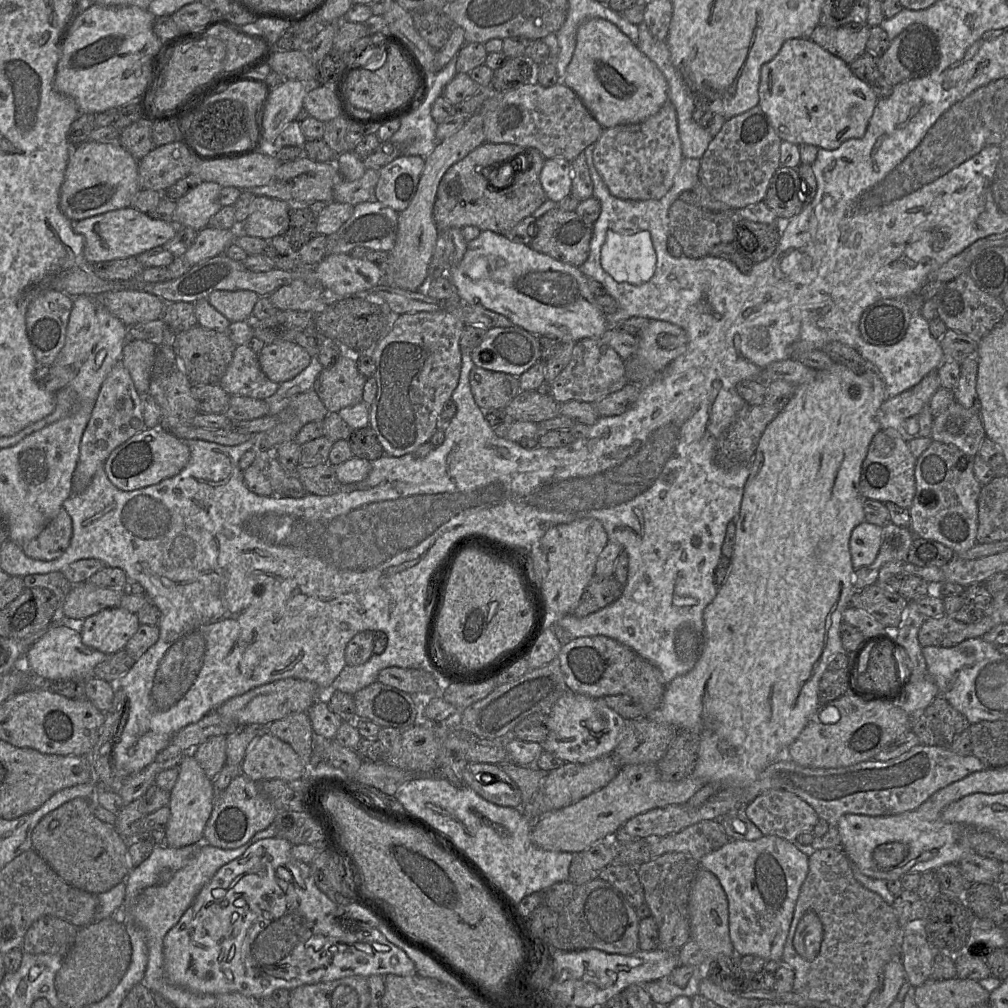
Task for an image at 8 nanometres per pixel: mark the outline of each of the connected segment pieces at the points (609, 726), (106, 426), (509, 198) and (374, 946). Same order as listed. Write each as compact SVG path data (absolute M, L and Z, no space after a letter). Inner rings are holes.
M567 690L548 713L548 735L543 750L563 761L585 763L610 755L617 746L626 719L606 705L603 697L594 698Z
M119 361L105 378L97 397L91 418L80 443L80 455L72 478L73 493L81 493L90 485L100 467L112 451L134 435L146 429L140 395L133 380Z
M485 142L445 172L438 185L433 206L433 218L439 230L439 238L428 266L427 284L442 275L448 275L447 250L443 246L442 230L462 229L470 225L481 231L490 230L507 235L516 224L531 216L547 200L540 183L545 160L533 148ZM490 168L496 169L488 180L483 174Z
M265 838L252 844L240 857L223 865L212 879L199 891L192 904L182 915L178 923L172 927L164 938L164 970L166 978L177 986L184 987L197 993L218 995L228 992L239 992L256 999L270 997L272 992L279 988L291 990L304 984L332 981L339 978L374 974L396 974L401 976L416 973L415 964L409 956L399 947L387 940L377 929L371 927L358 927L345 917L338 920L338 904L333 902L315 884L309 864L295 859L291 854L292 844L282 838Z

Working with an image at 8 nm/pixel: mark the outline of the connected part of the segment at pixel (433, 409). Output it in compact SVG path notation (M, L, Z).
M447 311L405 313L394 316L394 325L372 350L376 365L377 394L369 408L369 426L380 441L384 454L393 457L413 453L418 447L430 442L437 431L437 420L456 389L462 364L460 338L465 323Z

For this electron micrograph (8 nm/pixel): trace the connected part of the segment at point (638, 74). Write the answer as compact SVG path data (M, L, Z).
M600 18L589 19L579 27L576 47L562 83L575 92L603 129L640 123L656 114L668 101L668 84L656 64L617 26Z

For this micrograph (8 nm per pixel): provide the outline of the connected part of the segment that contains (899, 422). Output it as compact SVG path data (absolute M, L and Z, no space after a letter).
M936 370L914 387L894 397L887 397L877 413L881 429L894 431L906 442L918 437L930 437L934 417L929 403L939 387Z

